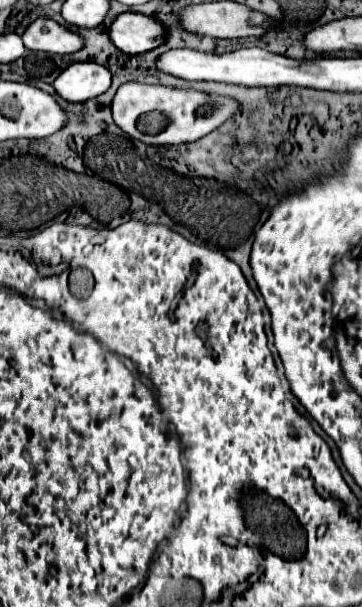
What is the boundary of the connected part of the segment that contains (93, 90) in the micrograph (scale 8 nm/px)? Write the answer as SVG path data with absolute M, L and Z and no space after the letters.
M95 61L71 63L53 83L57 93L65 101L83 103L107 91L111 85L111 73L107 67Z

